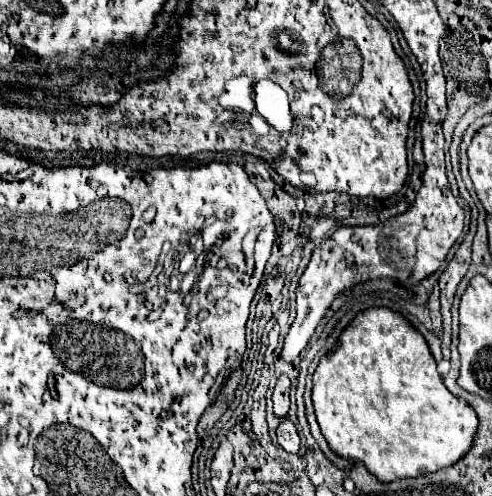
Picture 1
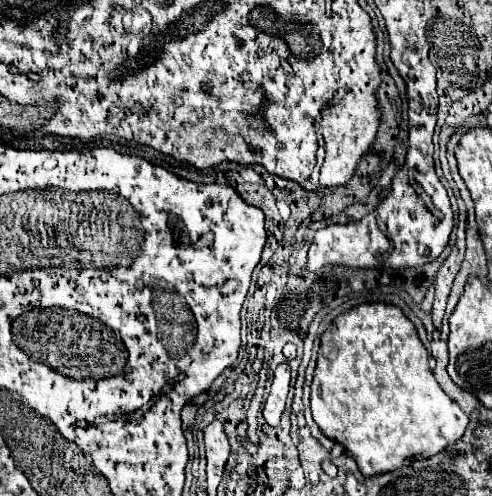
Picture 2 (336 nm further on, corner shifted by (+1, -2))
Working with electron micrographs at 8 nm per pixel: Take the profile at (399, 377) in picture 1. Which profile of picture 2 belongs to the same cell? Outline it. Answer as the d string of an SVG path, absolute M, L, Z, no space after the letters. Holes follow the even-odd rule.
M364 303L364 305L352 307L350 311L338 315L334 319L332 327L322 333L322 345L320 345L320 351L318 351L318 365L316 365L316 371L314 371L312 397L310 397L310 401L312 401L312 417L318 423L318 427L322 429L322 433L328 439L334 439L334 441L342 443L354 455L360 471L364 475L368 475L368 477L378 475L378 473L386 473L386 471L400 469L404 459L410 459L410 457L432 457L438 451L444 451L448 445L456 443L464 435L466 425L468 425L466 413L438 387L438 381L434 379L434 373L428 367L428 351L420 343L412 321L402 313L402 309L398 309L394 305L386 305L386 303Z

